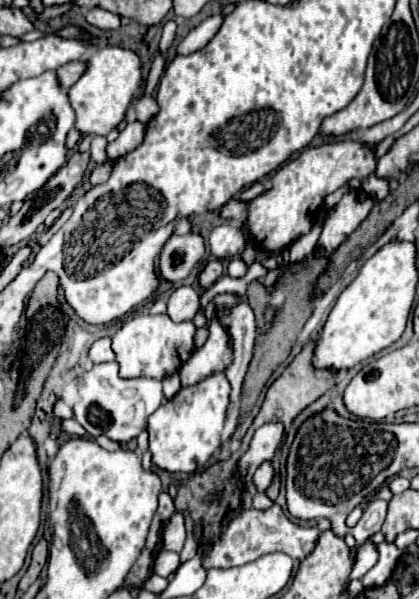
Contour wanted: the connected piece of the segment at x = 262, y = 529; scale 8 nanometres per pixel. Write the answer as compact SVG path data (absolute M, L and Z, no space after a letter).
M277 503L267 511L257 511L257 509L241 511L229 523L225 533L215 541L211 551L203 557L201 565L203 565L203 569L237 567L237 565L245 565L249 561L255 561L257 557L261 557L265 553L273 553L273 551L283 551L289 557L301 561L315 549L315 541L317 541L319 533L321 531L317 527L301 527L301 525L291 523L283 515L283 511L281 511L281 507Z

